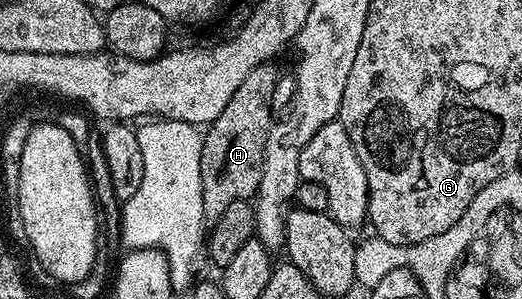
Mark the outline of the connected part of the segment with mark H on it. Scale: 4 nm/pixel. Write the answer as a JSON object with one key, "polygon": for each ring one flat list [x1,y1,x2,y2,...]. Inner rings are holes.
{"polygon":[[269,62,251,72,242,86,234,90,230,102,226,102,226,110,203,133,200,177,205,221,217,220,230,202,251,201,260,190,266,138,274,123,272,99,276,96,276,66]]}

